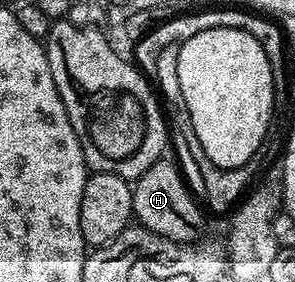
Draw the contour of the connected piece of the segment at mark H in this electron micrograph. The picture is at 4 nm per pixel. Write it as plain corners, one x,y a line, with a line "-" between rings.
168,158
156,160
154,165
133,183
132,210
137,223
152,233
170,238
176,243
189,243
197,239
195,236
202,222
200,210
190,196
181,172

